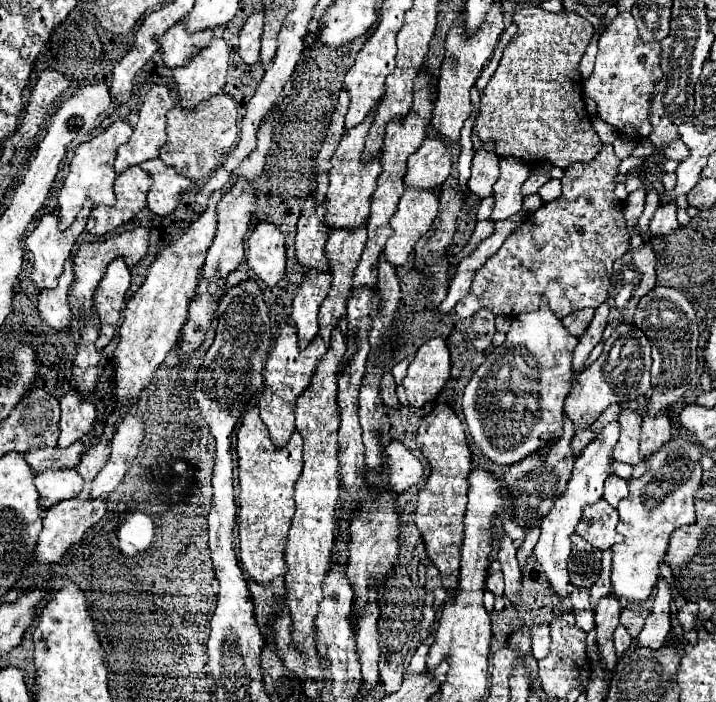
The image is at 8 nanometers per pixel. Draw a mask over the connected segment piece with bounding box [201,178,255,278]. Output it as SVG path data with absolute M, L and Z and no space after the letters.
M239 178L237 184L229 192L225 192L223 198L219 200L219 204L217 204L217 232L215 232L213 244L207 250L205 264L201 268L203 278L213 278L213 276L227 278L229 272L237 270L237 266L241 264L241 260L243 260L243 238L249 230L251 214L255 212L253 200L255 200L255 190L243 178Z

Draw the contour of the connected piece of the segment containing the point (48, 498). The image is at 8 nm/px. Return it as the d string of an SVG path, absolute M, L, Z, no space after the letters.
M75 468L69 470L45 470L35 476L35 486L39 492L39 504L47 510L53 504L73 498L83 488L83 478Z

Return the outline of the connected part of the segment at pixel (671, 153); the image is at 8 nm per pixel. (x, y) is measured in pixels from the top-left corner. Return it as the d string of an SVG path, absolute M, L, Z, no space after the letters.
M675 140L671 146L665 148L665 158L669 158L669 160L683 162L687 156L689 156L689 148L681 140Z

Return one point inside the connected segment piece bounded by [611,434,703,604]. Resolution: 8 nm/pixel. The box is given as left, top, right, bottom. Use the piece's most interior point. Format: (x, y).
(660, 501)

